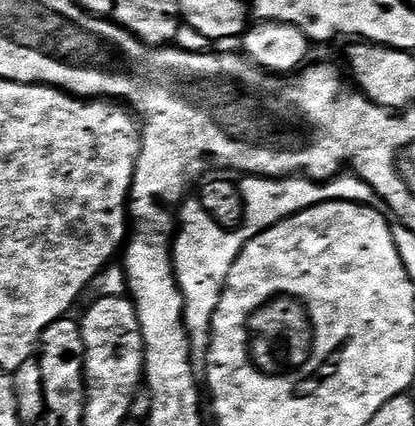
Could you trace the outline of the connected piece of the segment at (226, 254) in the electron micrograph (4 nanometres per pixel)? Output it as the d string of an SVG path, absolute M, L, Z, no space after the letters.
M341 173L331 180L317 182L302 175L273 178L244 176L238 182L243 201L242 223L235 229L221 227L201 207L198 198L184 200L177 215L177 230L172 242L172 261L175 278L178 279L179 289L183 297L183 322L190 339L190 357L193 363L194 377L204 380L207 376L208 349L211 346L212 317L216 313L220 295L227 285L229 271L236 262L240 251L247 245L247 237L254 239L255 229L261 234L259 227L267 230L293 214L307 210L327 201L355 202L377 209L379 213L388 212L387 205L373 191L371 185L365 183L352 173Z

